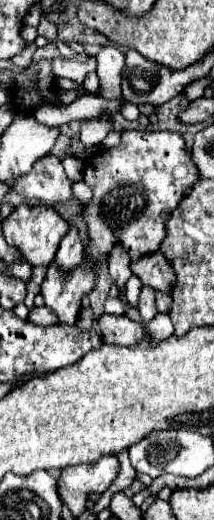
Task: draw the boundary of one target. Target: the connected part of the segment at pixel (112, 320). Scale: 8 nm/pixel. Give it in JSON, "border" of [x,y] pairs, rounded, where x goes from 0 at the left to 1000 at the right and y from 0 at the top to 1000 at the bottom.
{"border":[[[477,604],[458,612],[458,627],[477,638],[477,654],[495,662],[542,662],[542,665],[626,665],[682,646],[682,631],[664,623],[617,619],[598,608],[523,608],[523,604]]]}

